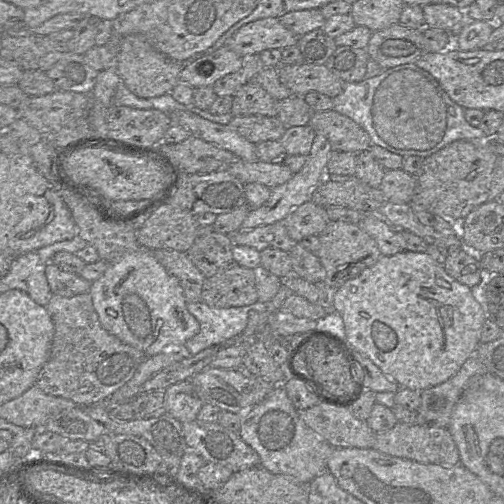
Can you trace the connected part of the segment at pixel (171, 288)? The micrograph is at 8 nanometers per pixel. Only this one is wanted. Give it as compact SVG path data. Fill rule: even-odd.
M139 248L124 253L119 260L108 263L105 273L92 282L89 289L99 322L108 333L123 343L143 351L148 357L184 345L188 339L199 333L199 322L187 310L187 302L179 281L167 272L151 250Z

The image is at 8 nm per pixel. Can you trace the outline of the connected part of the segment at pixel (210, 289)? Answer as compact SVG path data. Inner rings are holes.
M233 262L212 277L206 278L201 301L216 308L240 307L258 301L253 269Z

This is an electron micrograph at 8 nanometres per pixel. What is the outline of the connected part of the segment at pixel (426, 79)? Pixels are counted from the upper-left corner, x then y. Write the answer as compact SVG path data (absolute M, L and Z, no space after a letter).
M415 63L383 69L381 74L361 82L345 83L342 92L332 100L334 110L350 117L367 131L371 145L381 146L403 157L426 158L456 140L486 141L484 132L466 121L465 108L454 102L434 77Z

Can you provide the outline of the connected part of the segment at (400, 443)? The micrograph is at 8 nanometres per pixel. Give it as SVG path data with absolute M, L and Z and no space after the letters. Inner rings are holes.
M398 421L392 429L375 434L373 448L385 454L424 464L436 464L443 467L460 464L459 451L448 428L421 426L417 423L407 424Z

